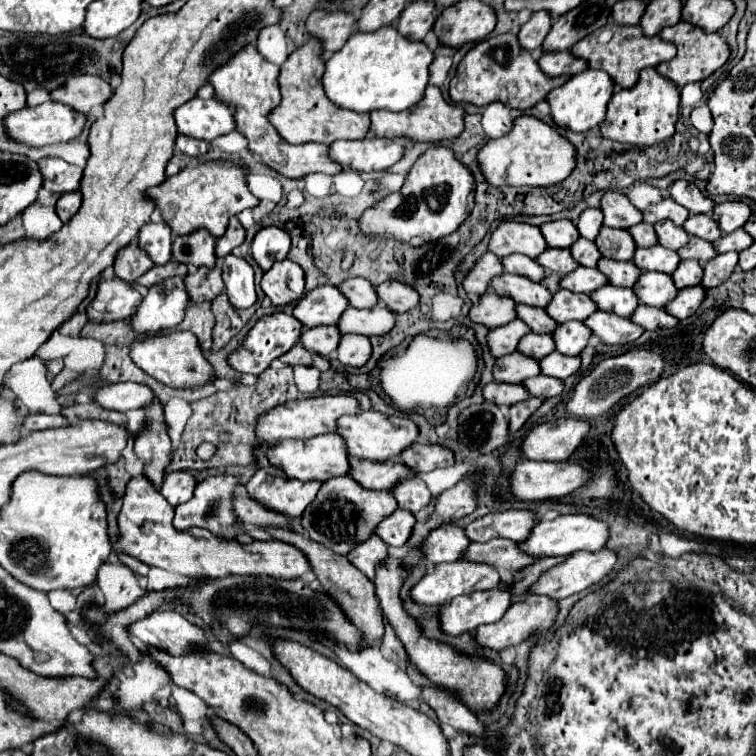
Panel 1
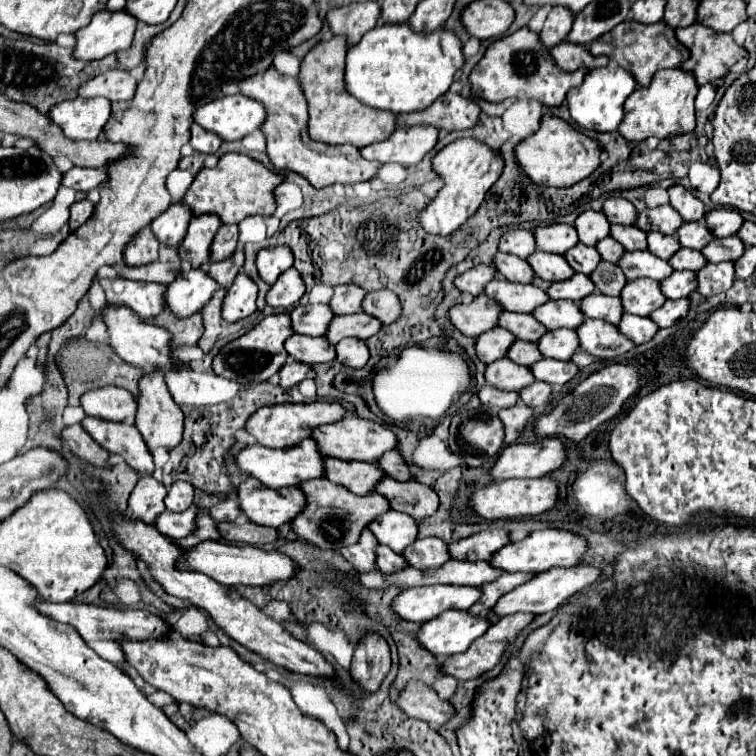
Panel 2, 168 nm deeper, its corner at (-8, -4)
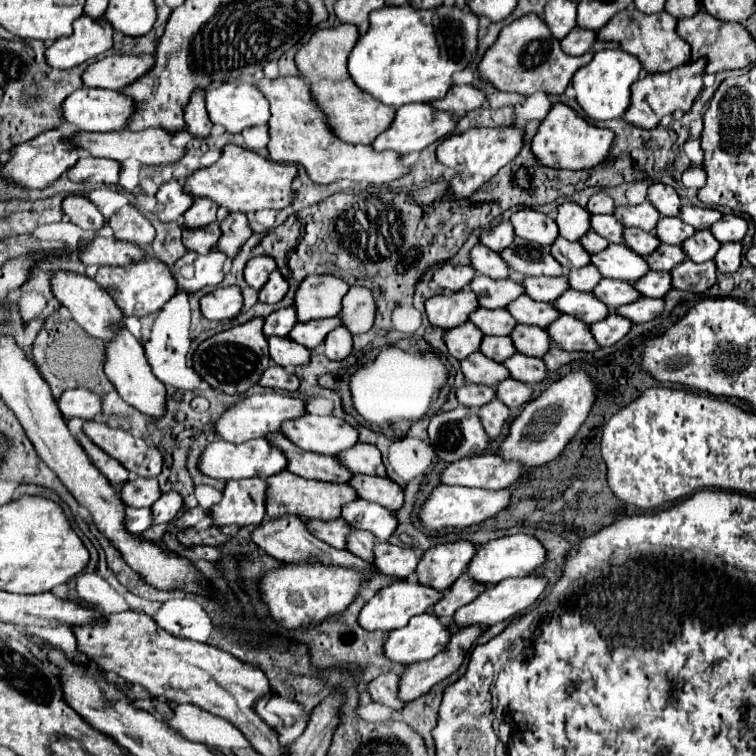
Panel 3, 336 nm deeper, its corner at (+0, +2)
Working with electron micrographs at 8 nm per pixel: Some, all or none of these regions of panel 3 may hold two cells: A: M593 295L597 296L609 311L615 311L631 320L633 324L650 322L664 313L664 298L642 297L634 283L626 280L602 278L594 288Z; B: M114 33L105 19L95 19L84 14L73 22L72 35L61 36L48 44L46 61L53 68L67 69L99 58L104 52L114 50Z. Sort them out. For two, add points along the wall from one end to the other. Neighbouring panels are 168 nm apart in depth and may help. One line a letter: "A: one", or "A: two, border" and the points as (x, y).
A: two, border (642, 297), (618, 307), (615, 311)
B: one

